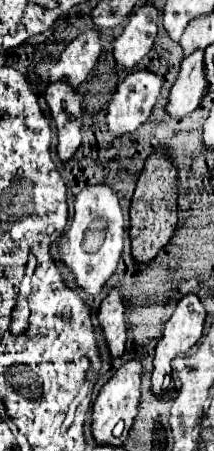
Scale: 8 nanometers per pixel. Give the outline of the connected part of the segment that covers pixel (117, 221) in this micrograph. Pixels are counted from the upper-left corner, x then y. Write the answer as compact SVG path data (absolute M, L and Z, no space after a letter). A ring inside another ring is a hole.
M106 183L84 187L74 201L74 221L60 239L60 257L72 269L80 287L90 295L98 295L104 283L116 271L124 245L124 217L118 193Z

